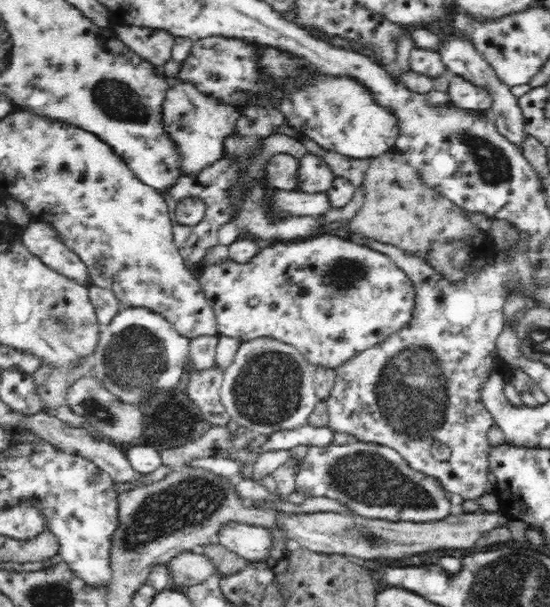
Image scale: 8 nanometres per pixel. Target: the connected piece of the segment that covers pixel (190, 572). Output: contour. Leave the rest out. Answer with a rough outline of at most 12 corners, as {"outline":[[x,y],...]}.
{"outline":[[195,549],[170,557],[177,588],[205,581],[212,560]]}

